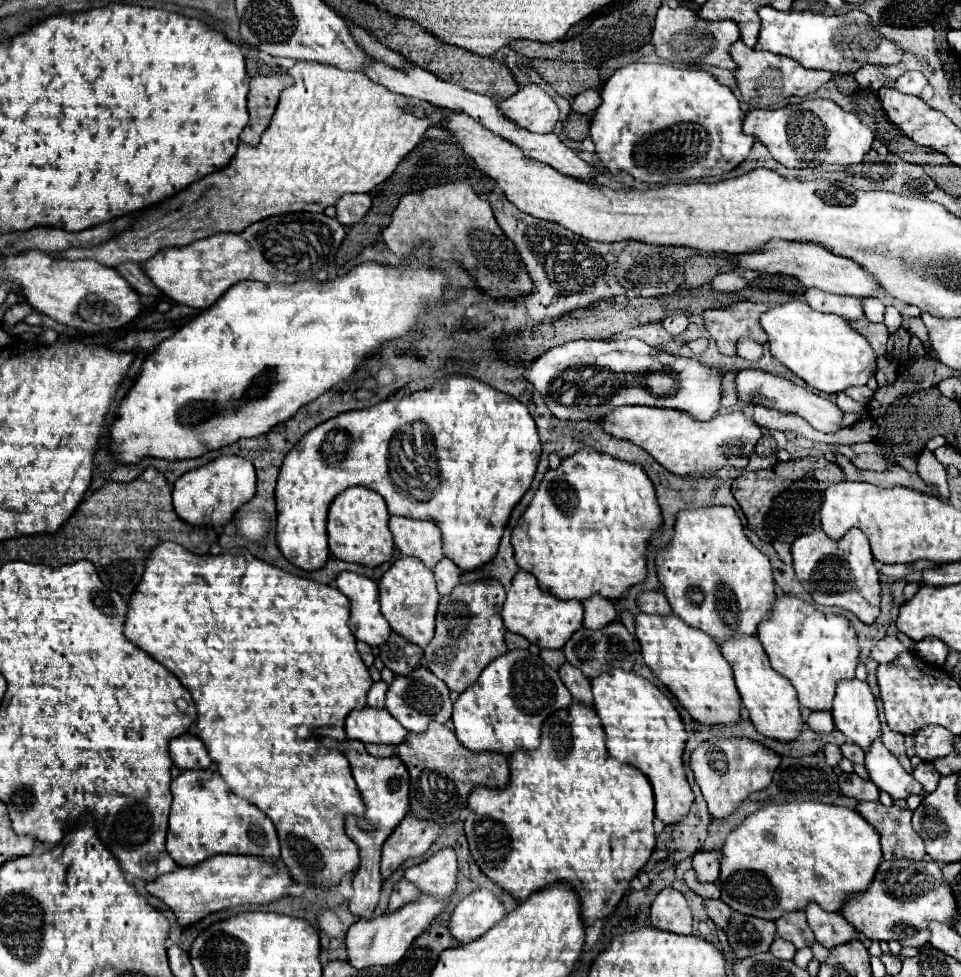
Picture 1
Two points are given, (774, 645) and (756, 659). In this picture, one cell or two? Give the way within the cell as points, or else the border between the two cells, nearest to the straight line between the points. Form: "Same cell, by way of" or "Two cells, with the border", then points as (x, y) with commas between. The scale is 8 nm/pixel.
Two cells, with the border (757, 635), (770, 659), (772, 668), (778, 674), (787, 678), (790, 684), (794, 686), (803, 710)

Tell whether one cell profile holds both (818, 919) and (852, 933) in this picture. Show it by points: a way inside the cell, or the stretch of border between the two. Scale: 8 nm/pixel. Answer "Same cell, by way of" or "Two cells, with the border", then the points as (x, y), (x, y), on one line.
Same cell, by way of (838, 923)

